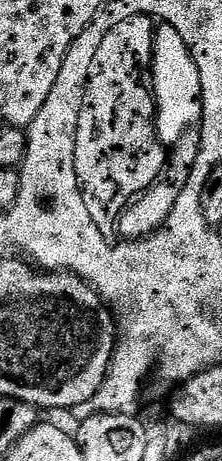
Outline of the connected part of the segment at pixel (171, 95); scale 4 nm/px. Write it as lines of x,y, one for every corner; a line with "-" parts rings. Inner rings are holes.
158,23
153,33
153,62
151,65
151,91
157,106
157,137
167,153
167,178
157,184
157,192
133,212
133,216
165,216
169,209
174,209
175,198
179,198
179,190
187,186
187,178
191,174
191,166
195,166
195,158
199,155
199,138
201,137
201,119
203,118
203,102
201,101
201,79
199,66
195,66
195,58
191,58
191,50
187,50
187,42
183,42
179,30
170,24

